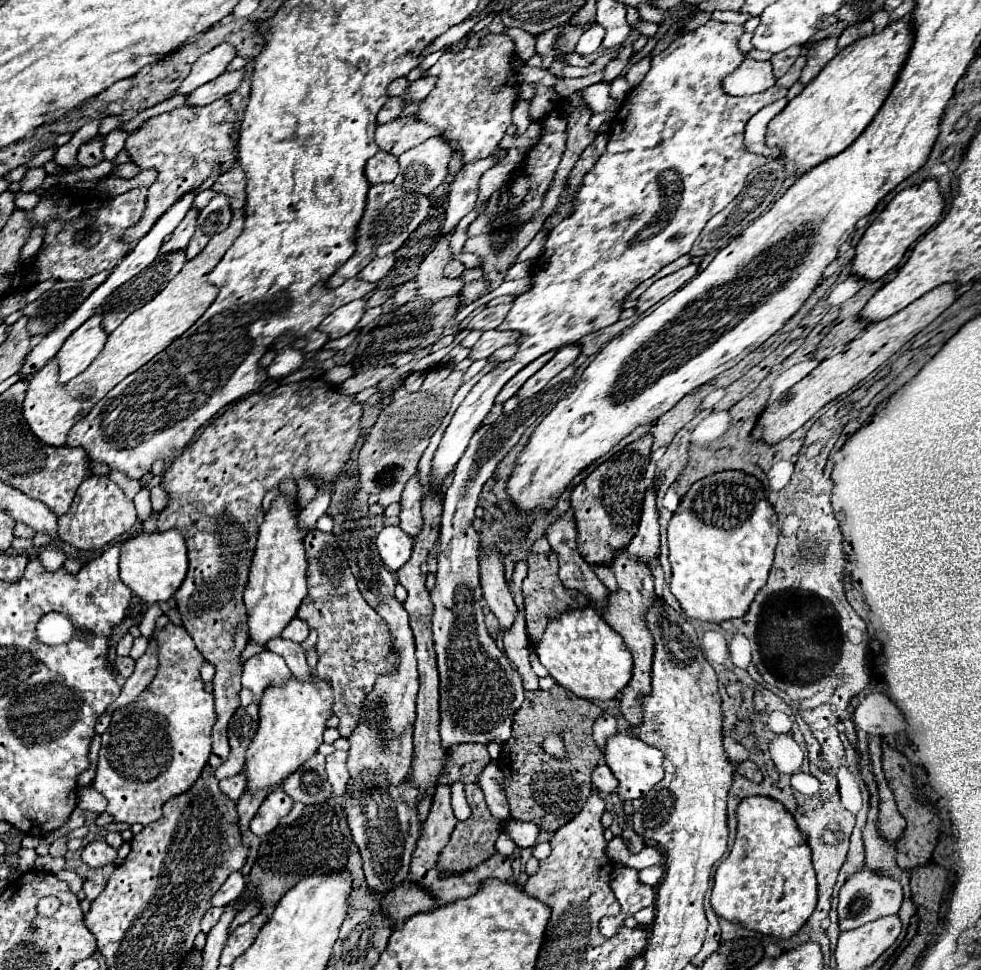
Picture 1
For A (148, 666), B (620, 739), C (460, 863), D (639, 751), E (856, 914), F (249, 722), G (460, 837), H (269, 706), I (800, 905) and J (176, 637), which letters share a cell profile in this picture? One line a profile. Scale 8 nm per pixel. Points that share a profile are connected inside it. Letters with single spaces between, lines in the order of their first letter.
A
B D
C G
E
F
H
I
J

